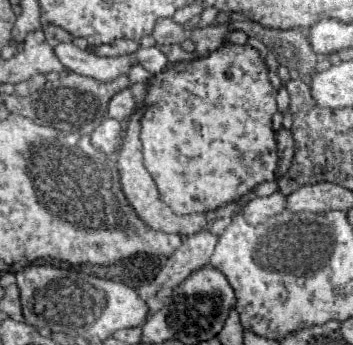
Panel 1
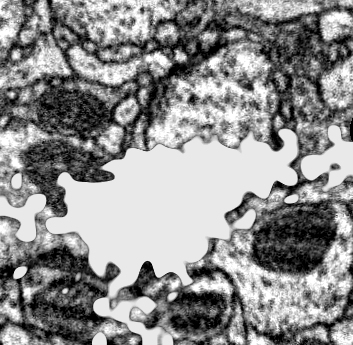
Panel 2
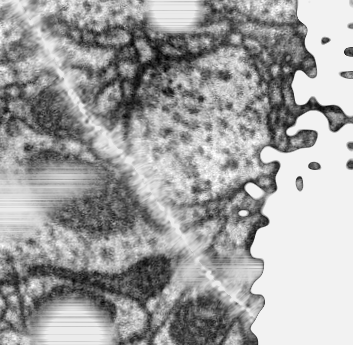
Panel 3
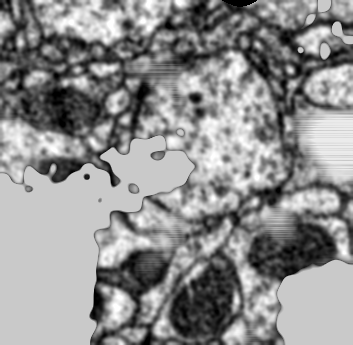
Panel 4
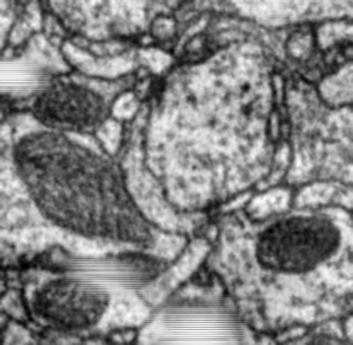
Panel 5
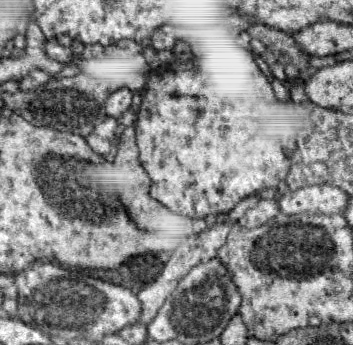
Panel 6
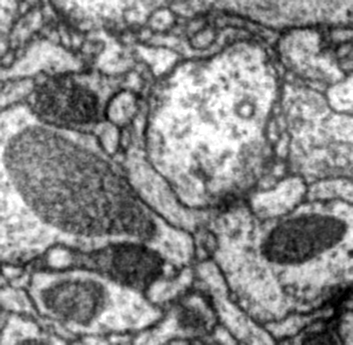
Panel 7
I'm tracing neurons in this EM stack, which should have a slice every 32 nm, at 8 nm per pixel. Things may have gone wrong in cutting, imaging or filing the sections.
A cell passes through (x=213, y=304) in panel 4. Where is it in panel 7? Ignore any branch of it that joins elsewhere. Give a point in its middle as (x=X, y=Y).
(x=193, y=318)

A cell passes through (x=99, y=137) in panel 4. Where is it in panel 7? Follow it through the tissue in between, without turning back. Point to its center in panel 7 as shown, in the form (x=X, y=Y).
(x=110, y=134)

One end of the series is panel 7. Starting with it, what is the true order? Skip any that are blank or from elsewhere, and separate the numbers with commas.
7, 5, 2, 1, 3, 6, 4

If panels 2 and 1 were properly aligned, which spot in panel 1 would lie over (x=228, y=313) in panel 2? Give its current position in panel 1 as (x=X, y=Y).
(x=221, y=316)

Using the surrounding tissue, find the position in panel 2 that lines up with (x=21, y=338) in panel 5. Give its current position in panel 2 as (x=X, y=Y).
(x=20, y=341)

